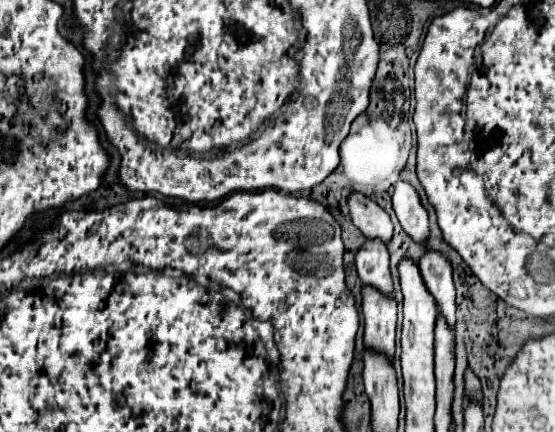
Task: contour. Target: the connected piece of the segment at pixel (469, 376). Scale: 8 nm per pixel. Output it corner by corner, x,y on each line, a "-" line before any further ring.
468,368
466,370
466,394
474,396
476,394
476,400
482,402
482,388
480,388
480,380
472,374
472,370

